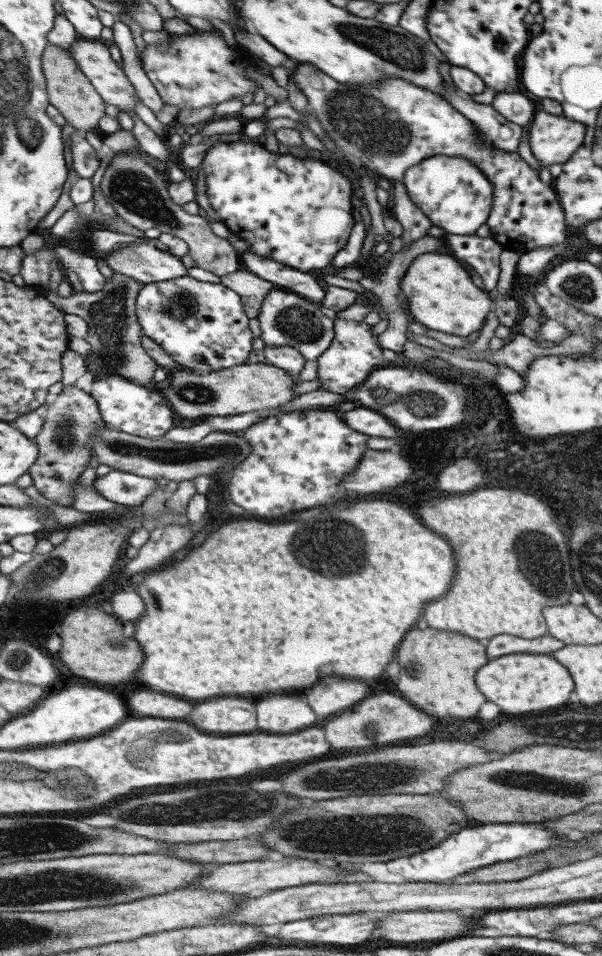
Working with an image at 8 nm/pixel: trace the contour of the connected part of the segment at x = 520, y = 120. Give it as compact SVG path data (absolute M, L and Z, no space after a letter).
M523 91L496 93L489 105L503 118L518 124L520 127L530 124L534 116L531 97L528 97Z

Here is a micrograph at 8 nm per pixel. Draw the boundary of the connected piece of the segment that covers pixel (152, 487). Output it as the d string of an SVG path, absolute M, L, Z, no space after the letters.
M110 470L94 482L94 488L105 499L127 506L142 506L149 494L159 490L157 481L122 470Z

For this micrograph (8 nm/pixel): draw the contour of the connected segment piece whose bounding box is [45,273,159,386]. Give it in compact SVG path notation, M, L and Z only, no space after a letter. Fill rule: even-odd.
M115 274L99 291L83 294L72 293L68 297L59 296L57 289L46 290L45 295L67 314L76 314L89 326L86 342L91 346L89 355L83 356L87 362L89 373L97 379L104 374L123 375L140 385L152 386L153 376L158 363L148 353L142 343L142 323L139 322L136 302L143 284L126 274Z

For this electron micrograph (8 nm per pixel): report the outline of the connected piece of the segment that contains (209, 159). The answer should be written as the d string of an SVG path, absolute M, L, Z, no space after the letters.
M217 142L206 150L203 159L199 165L199 171L205 176L205 194L211 205L212 210L217 214L219 220L231 232L248 244L247 251L253 254L264 256L279 262L283 266L299 270L299 272L313 274L315 271L325 268L331 264L334 254L343 248L353 226L352 208L357 206L357 201L352 197L351 184L341 173L329 167L327 163L305 157L304 159L294 157L293 155L275 154L267 151L263 147L263 142Z

